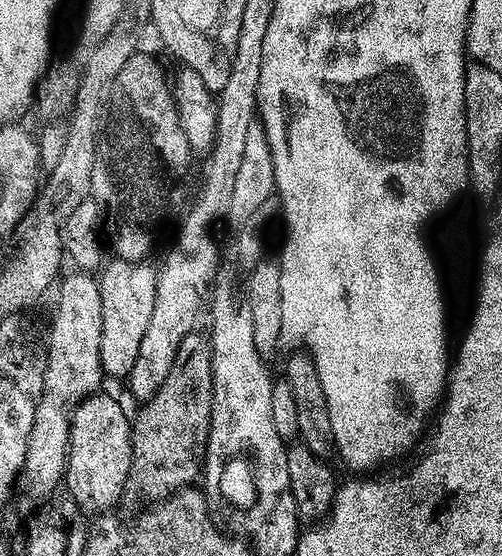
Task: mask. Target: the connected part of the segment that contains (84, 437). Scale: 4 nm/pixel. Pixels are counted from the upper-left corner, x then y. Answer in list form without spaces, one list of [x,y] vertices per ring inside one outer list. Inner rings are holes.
[[[105,392],[89,394],[76,406],[70,424],[68,437],[68,460],[64,463],[63,485],[68,485],[67,497],[76,501],[81,510],[89,515],[96,516],[101,512],[109,511],[112,505],[119,503],[124,497],[124,485],[130,478],[132,467],[132,422],[130,414],[123,410],[110,395]]]

